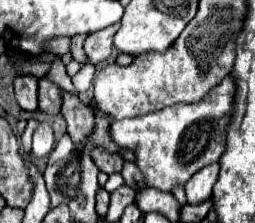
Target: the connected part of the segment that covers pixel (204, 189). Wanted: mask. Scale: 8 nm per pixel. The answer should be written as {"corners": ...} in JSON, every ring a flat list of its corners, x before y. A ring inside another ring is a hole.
{"corners":[[211,163,203,169,199,169,187,183,185,183,185,191,187,191,187,201,189,203,201,203,205,199,211,199,211,191,213,185,219,177,219,163]]}

